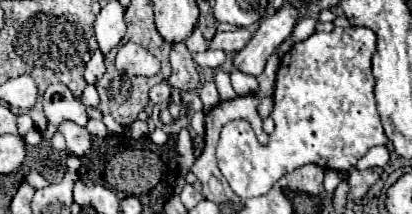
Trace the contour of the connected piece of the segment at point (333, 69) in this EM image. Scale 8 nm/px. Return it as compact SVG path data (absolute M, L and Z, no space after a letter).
M336 27L330 33L316 31L306 41L296 43L280 61L280 69L276 75L276 105L272 111L274 119L274 133L270 135L270 143L262 147L262 163L236 163L236 121L226 123L218 149L216 159L222 175L230 183L232 191L238 197L260 197L270 191L270 187L286 173L306 165L314 163L326 169L336 171L350 171L358 159L366 155L370 147L386 145L388 137L384 137L382 121L376 109L376 97L374 97L374 75L370 69L370 61L376 49L376 37L372 29L366 27Z

